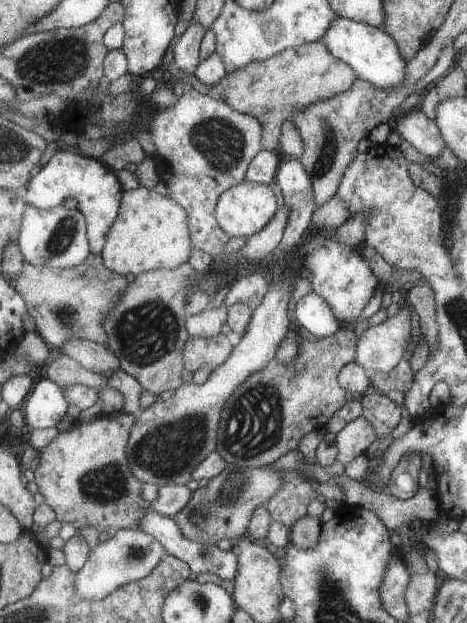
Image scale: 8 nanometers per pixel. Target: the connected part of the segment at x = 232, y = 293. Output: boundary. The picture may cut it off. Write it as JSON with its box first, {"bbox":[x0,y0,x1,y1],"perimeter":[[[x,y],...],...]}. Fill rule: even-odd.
{"bbox":[221,275,268,310],"perimeter":[[[261,275],[235,279],[221,306],[228,307],[231,304],[242,302],[254,310],[261,305],[260,298],[265,295],[268,287],[267,281]]]}

